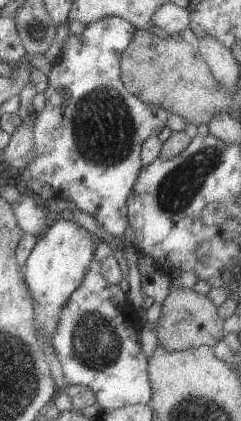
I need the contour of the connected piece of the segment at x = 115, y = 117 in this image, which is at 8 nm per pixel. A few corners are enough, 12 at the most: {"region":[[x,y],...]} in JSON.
{"region":[[120,16],[71,33],[47,75],[36,159],[50,184],[125,247],[140,148],[168,112],[133,96]]}

